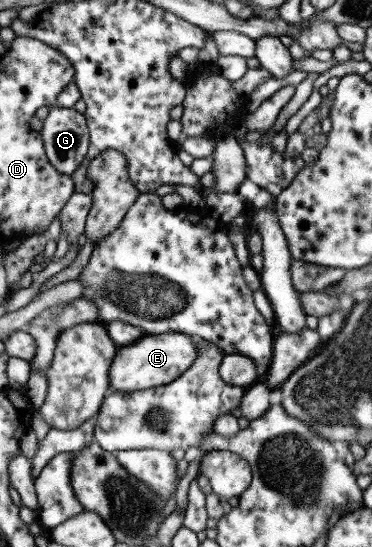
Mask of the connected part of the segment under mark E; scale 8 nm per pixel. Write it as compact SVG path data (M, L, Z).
M179 332L143 335L143 339L129 347L117 347L108 372L110 391L132 392L164 386L190 369L195 359L195 349L197 344L193 338Z

